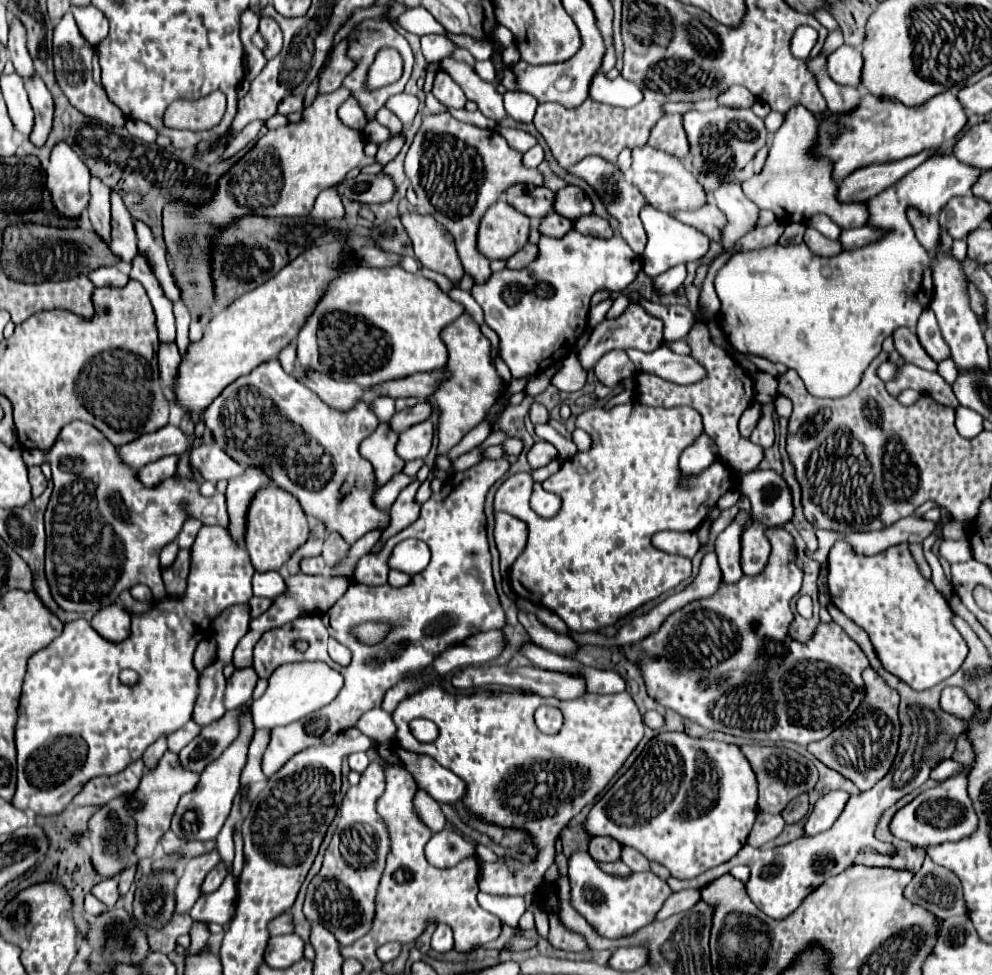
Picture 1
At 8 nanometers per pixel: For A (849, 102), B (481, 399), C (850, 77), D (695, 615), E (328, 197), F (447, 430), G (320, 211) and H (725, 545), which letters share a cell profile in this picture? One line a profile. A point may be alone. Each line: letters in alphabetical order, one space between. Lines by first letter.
A
B F
C
D
E G
H

